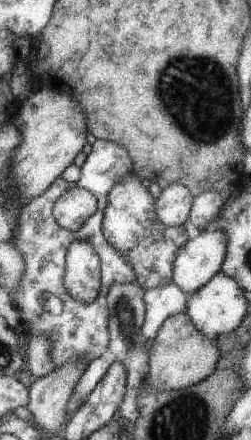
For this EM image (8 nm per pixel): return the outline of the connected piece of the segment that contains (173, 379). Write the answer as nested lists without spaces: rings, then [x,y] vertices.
[[[186,314],[168,317],[150,343],[149,370],[143,387],[151,392],[161,392],[184,389],[202,381],[216,369],[220,359],[216,343],[216,337],[200,333]]]

